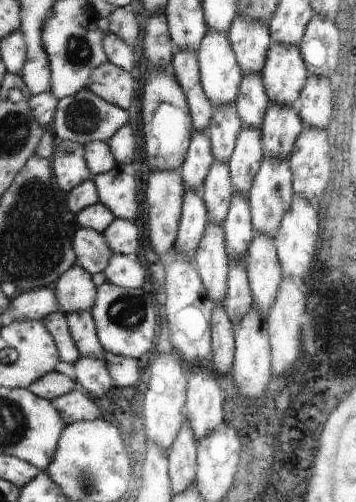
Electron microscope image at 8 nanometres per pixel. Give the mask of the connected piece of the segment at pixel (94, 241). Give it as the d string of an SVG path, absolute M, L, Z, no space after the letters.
M80 227L74 235L73 248L76 249L77 264L91 276L103 272L112 255L103 233Z

